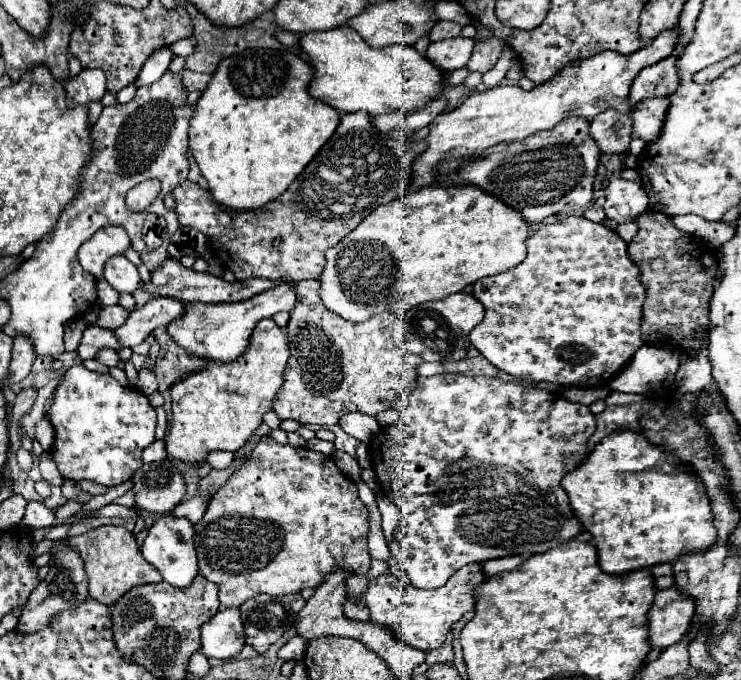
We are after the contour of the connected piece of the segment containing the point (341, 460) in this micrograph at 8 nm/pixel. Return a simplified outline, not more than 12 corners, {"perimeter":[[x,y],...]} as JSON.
{"perimeter":[[335,451],[337,467],[351,481],[357,483],[361,479],[355,457]]}

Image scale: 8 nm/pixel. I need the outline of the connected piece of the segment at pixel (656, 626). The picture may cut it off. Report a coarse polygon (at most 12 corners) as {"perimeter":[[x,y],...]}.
{"perimeter":[[657,591],[649,617],[651,649],[685,637],[693,599]]}

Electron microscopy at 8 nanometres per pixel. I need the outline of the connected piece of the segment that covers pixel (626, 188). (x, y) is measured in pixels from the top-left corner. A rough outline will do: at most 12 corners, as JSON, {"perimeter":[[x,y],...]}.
{"perimeter":[[615,173],[605,187],[605,215],[637,219],[649,207],[641,183]]}

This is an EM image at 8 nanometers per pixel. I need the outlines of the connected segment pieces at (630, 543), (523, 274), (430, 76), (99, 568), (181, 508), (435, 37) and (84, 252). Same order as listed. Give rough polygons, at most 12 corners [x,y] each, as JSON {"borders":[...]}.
{"borders":[[[611,433],[561,485],[599,567],[717,541],[697,475]],[[569,215],[473,283],[469,337],[533,383],[605,387],[643,345],[627,243]],[[349,25],[305,33],[309,95],[375,117],[445,87],[415,47]],[[103,525],[69,543],[81,551],[89,597],[115,605],[163,581],[125,527]],[[195,493],[179,503],[169,515],[201,521],[209,499]],[[439,21],[431,33],[431,41],[457,37],[461,25],[455,21]],[[121,227],[93,233],[79,249],[79,263],[97,279],[109,257],[131,245]]]}

